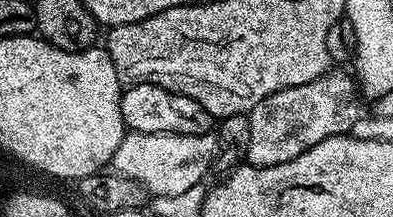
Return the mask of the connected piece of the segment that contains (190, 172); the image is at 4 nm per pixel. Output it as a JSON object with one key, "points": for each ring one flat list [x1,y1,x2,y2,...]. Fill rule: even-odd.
{"points":[[127,132,120,147,116,147,112,162,113,172,132,179,146,188,154,197,181,195,188,187,203,184,206,172,211,172,218,152,218,138,213,132,200,135,179,133,136,133]]}

